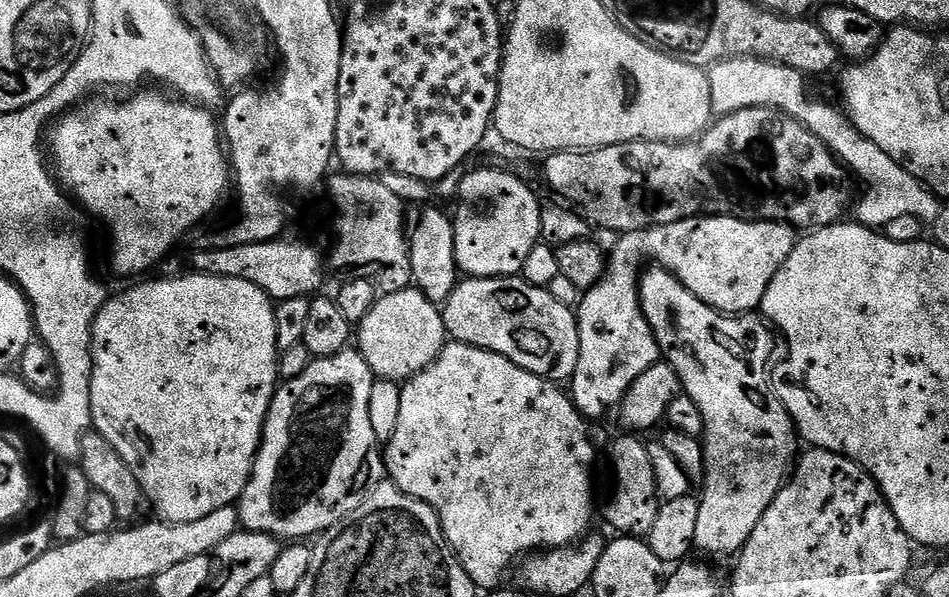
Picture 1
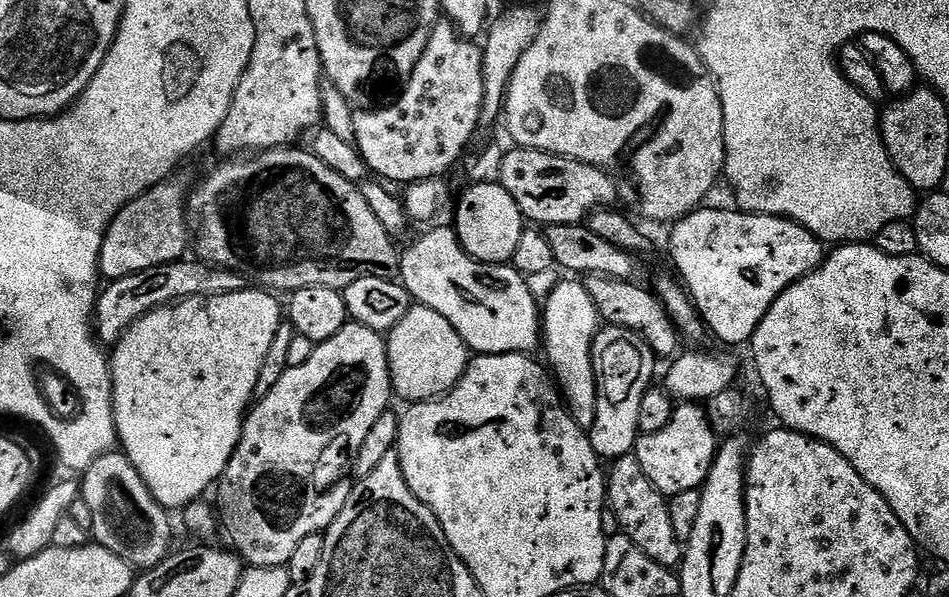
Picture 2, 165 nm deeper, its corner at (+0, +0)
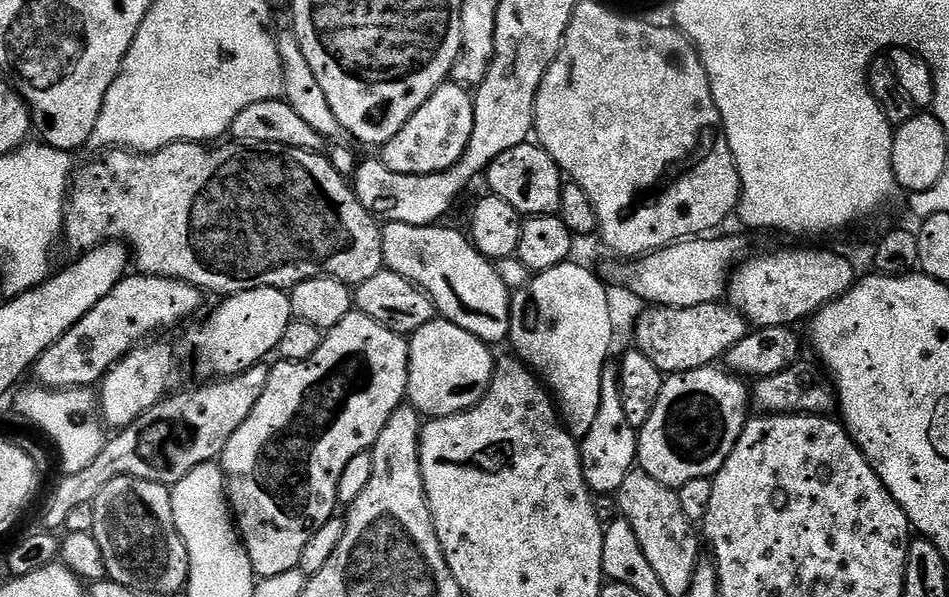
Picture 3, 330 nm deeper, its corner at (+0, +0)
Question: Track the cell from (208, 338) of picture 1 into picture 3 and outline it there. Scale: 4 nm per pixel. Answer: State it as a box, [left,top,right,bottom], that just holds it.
[196,288,294,378]

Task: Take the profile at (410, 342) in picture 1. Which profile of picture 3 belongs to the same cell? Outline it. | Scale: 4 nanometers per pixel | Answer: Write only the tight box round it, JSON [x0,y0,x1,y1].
[407,318,494,418]

